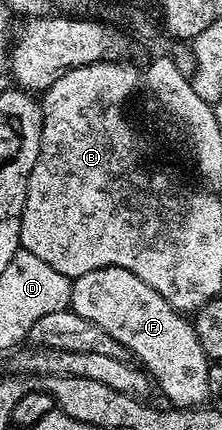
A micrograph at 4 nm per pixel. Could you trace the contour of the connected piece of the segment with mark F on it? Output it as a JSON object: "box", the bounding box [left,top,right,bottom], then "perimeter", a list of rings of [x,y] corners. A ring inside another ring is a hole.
{"box":[70,269,196,367],"perimeter":[[[94,269],[72,280],[70,307],[121,342],[146,367],[156,359],[156,351],[178,349],[182,341],[196,339],[195,326],[189,320],[187,323],[181,312],[175,311],[142,277],[130,273],[130,269]]]}

